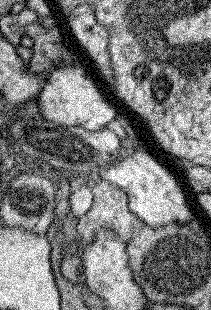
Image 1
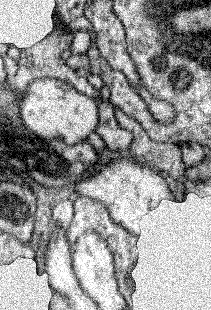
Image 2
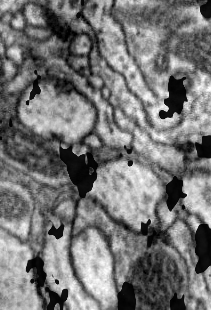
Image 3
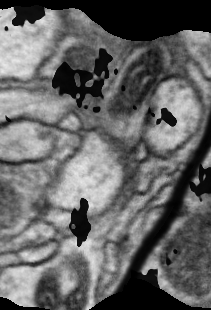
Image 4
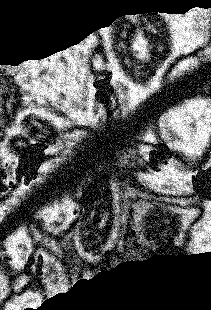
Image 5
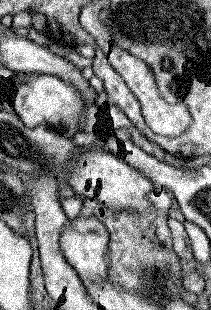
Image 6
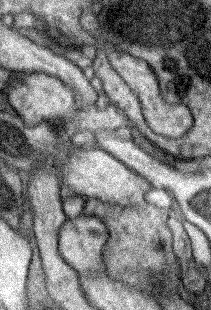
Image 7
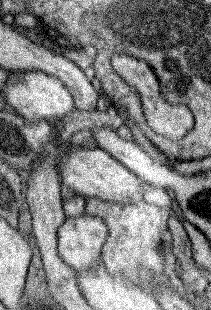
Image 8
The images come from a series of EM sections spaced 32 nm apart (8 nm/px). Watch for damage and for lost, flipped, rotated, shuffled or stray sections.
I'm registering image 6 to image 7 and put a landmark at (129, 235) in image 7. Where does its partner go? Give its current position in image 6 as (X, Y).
(129, 235)

